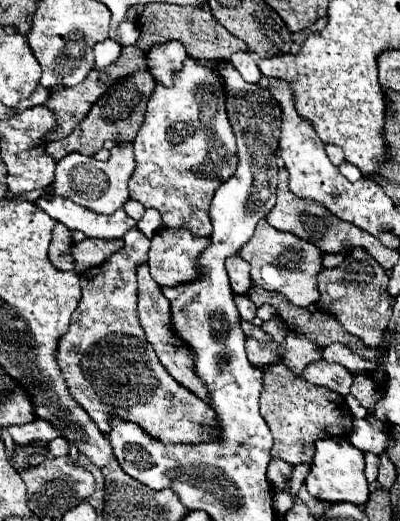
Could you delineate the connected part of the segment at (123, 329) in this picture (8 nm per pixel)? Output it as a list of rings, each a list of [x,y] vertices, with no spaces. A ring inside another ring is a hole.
[[[134,227],[126,231],[122,241],[124,249],[80,275],[82,299],[56,353],[68,389],[104,435],[110,433],[110,417],[118,417],[138,423],[146,435],[162,443],[214,441],[220,437],[214,411],[170,377],[150,349],[138,321],[136,267],[148,261],[150,239]]]

